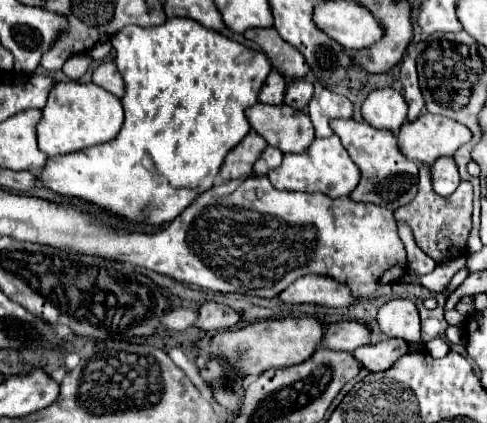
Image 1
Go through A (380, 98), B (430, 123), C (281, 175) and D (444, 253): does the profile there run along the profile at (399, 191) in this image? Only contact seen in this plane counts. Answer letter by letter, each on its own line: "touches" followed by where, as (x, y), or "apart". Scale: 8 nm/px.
A: touches (379, 128)
B: touches (402, 153)
C: touches (350, 158)
D: touches (416, 191)

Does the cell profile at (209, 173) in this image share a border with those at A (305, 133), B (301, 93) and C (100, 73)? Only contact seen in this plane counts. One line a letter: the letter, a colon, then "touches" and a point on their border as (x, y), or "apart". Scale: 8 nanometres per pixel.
A: touches (245, 114)
B: apart
C: touches (121, 77)

